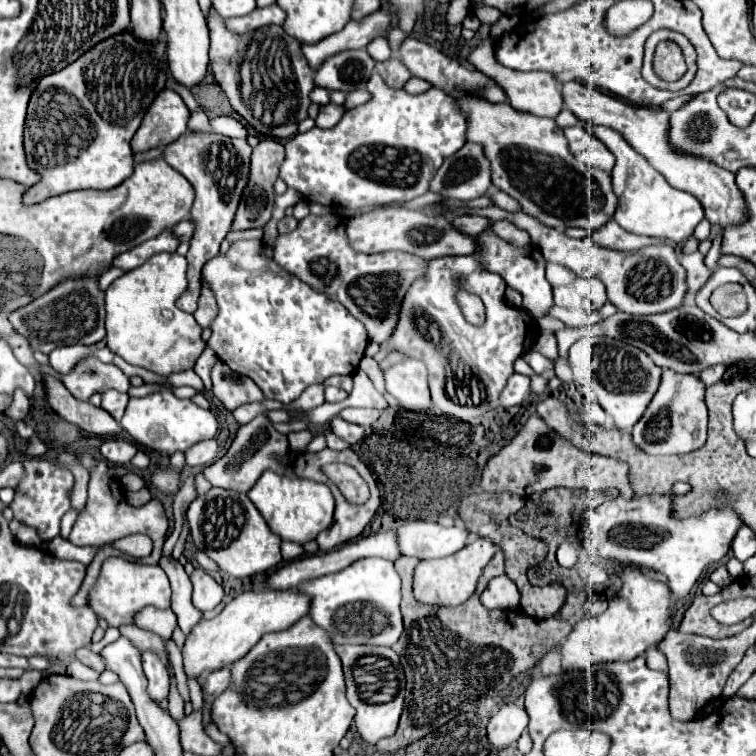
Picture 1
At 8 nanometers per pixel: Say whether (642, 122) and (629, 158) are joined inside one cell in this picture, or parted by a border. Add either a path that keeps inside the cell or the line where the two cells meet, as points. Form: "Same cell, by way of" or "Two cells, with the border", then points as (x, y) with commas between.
Two cells, with the border (584, 124), (590, 123), (607, 126), (616, 132), (620, 132), (626, 139), (626, 142), (636, 152), (642, 154), (674, 188), (689, 192), (698, 199)

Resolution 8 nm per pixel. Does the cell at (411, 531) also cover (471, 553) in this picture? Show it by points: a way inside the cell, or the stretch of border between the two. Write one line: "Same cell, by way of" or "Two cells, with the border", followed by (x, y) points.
Two cells, with the border (420, 560), (438, 559), (445, 558), (446, 556), (451, 556), (452, 554), (458, 552), (458, 550), (461, 550), (465, 546), (465, 543), (469, 541)

